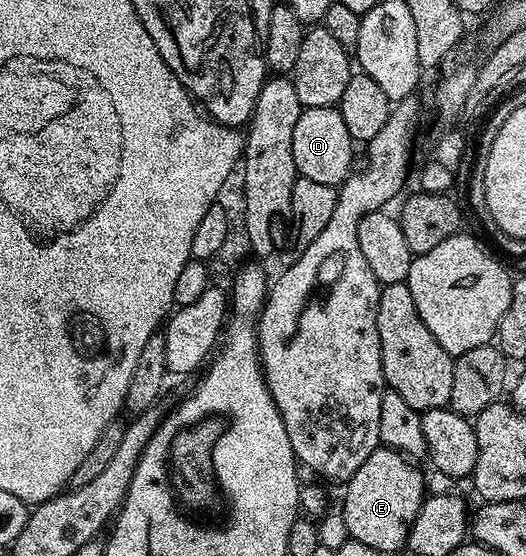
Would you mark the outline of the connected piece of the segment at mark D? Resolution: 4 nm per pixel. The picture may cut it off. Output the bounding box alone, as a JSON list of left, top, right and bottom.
[294,106,354,188]

